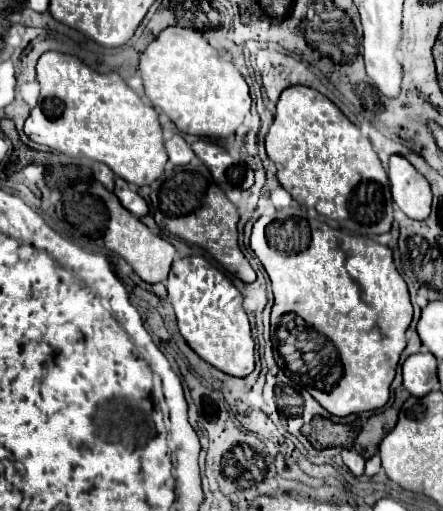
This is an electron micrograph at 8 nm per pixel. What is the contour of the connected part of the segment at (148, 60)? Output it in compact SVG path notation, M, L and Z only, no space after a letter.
M170 26L142 52L140 72L146 96L168 114L180 132L222 138L236 132L250 110L248 84L232 62L224 60L200 32Z

